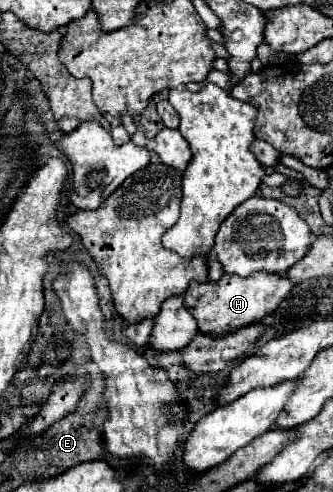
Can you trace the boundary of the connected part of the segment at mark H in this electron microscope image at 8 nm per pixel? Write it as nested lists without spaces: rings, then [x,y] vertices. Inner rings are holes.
[[[223,274],[219,282],[205,282],[205,284],[189,284],[189,290],[185,292],[185,308],[193,314],[197,320],[199,332],[207,336],[225,336],[229,332],[235,332],[239,328],[245,328],[249,324],[259,322],[267,314],[271,314],[281,300],[291,292],[293,284],[285,276],[269,276],[265,274],[253,274],[247,278],[229,276]]]

